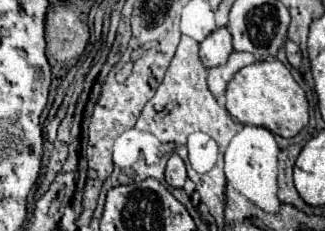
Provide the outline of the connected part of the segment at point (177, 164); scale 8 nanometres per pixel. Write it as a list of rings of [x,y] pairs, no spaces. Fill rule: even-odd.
[[[172,155],[168,159],[168,165],[166,165],[166,181],[172,185],[172,187],[182,187],[184,181],[186,181],[186,165],[182,161],[180,155]]]

